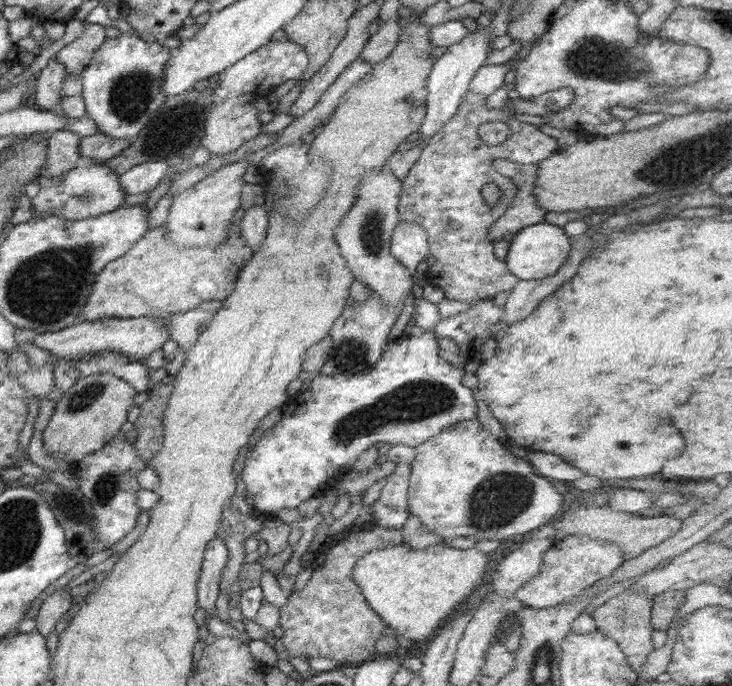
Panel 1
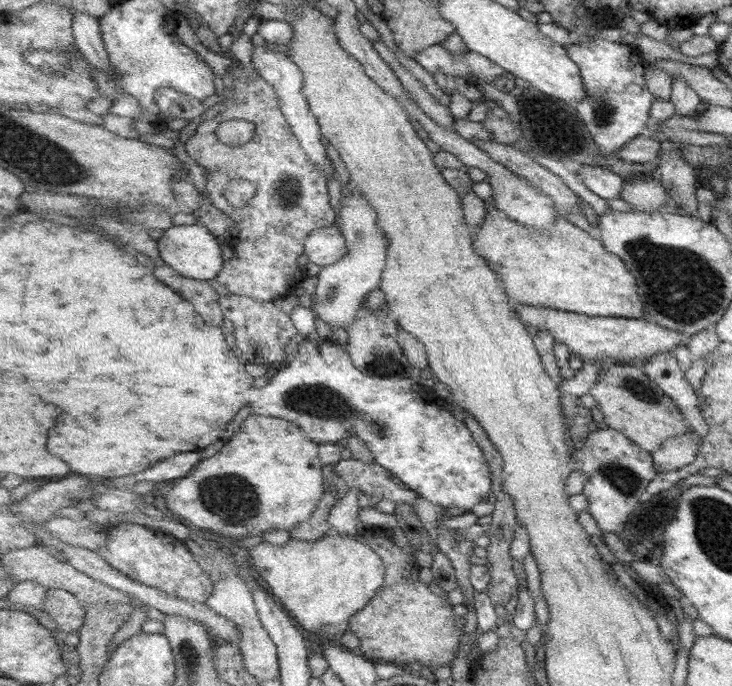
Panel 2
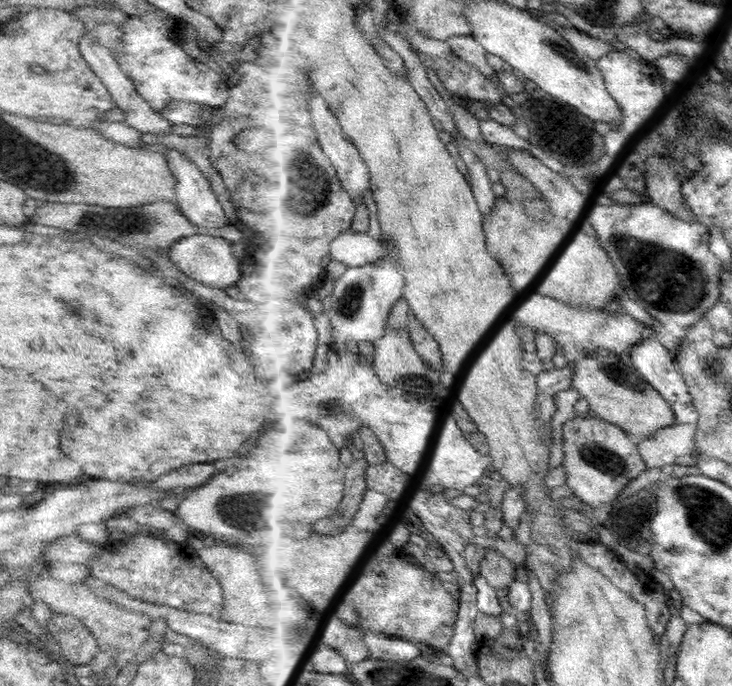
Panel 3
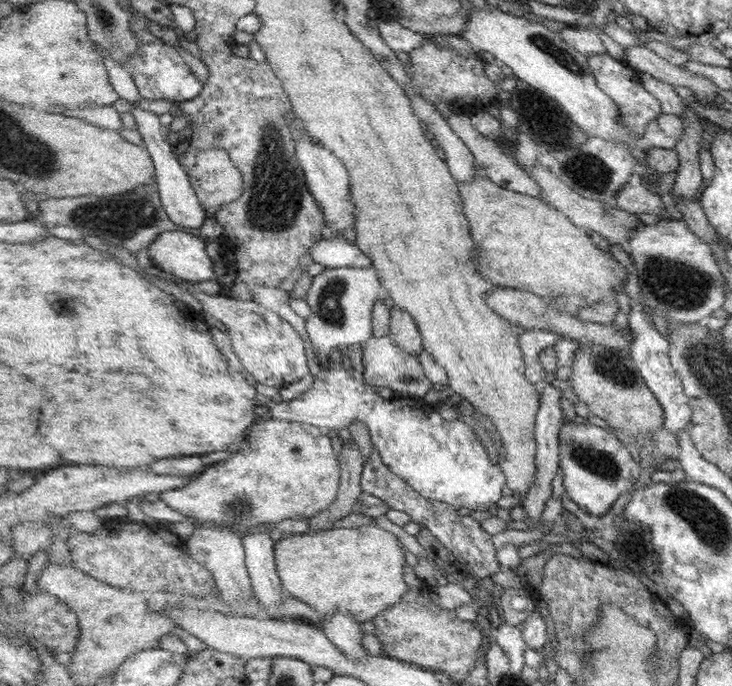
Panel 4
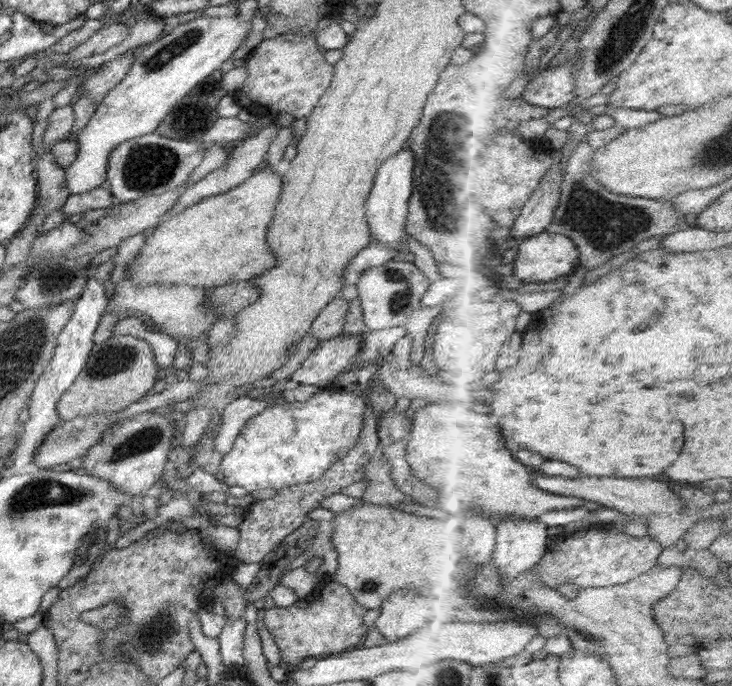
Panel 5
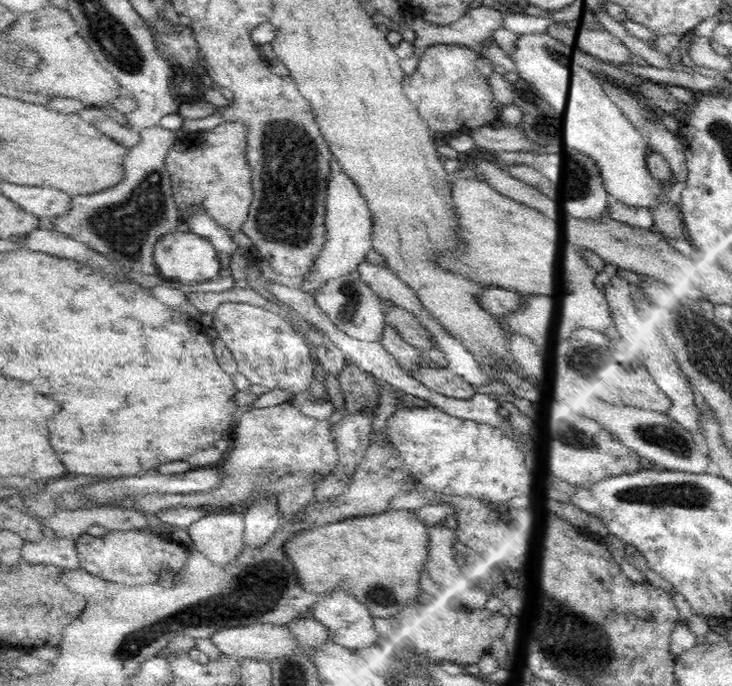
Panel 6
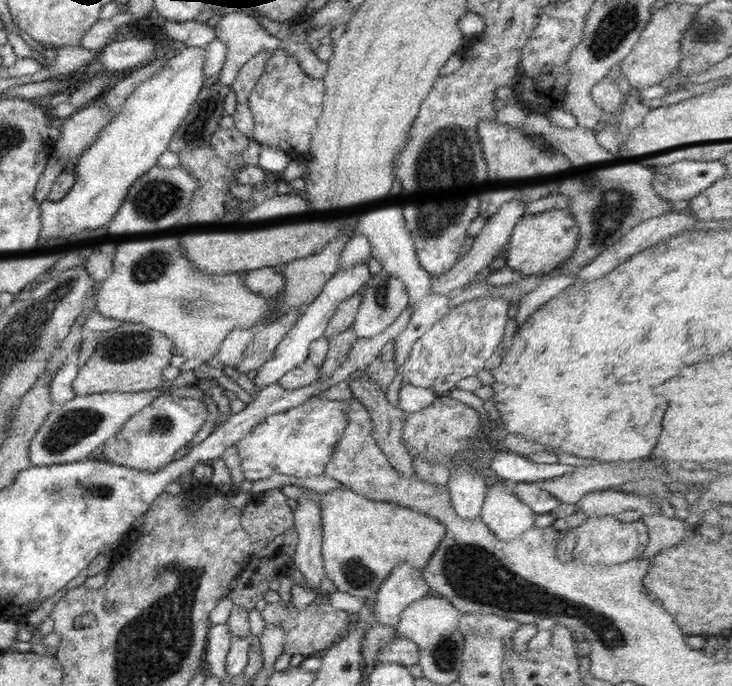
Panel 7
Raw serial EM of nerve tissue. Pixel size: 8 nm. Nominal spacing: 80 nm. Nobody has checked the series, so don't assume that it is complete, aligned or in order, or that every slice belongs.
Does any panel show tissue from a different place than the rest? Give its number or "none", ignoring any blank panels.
none

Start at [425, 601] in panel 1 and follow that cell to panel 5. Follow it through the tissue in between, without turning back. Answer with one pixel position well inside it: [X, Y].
[380, 550]

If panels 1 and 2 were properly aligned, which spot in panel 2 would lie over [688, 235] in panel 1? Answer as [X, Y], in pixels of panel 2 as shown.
[43, 235]

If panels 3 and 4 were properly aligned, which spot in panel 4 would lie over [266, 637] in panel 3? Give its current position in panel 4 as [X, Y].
[251, 630]

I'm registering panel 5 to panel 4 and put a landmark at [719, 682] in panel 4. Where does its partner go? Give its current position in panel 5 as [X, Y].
[15, 665]

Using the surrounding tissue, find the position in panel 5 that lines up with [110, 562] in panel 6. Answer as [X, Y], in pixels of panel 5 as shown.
[623, 563]

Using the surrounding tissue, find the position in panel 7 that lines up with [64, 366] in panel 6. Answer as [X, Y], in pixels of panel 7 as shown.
[655, 350]

